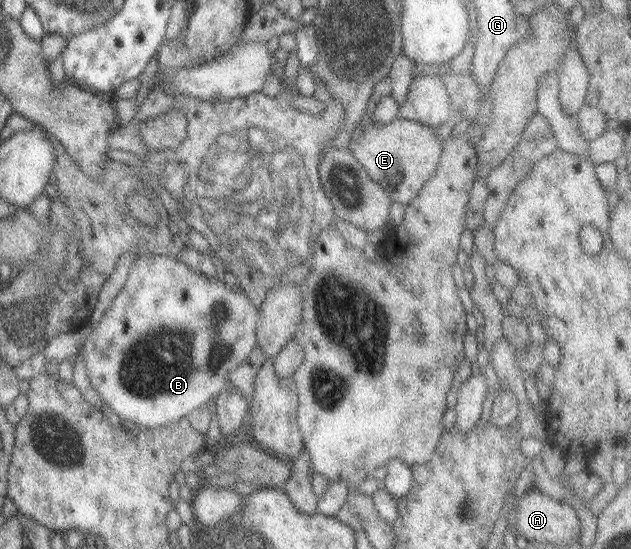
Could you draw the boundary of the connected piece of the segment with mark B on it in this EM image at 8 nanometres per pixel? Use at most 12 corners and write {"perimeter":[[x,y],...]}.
{"perimeter":[[136,255],[86,377],[134,427],[181,420],[255,348],[257,310]]}

